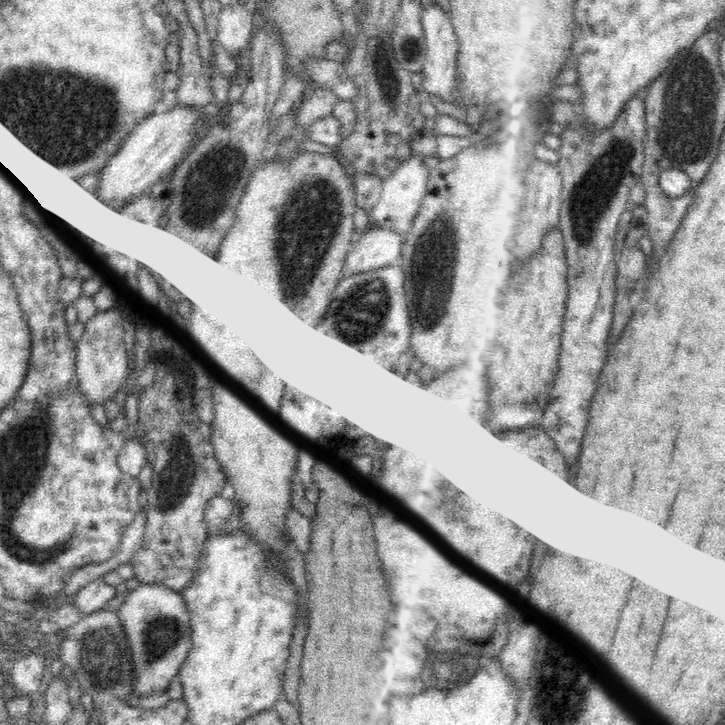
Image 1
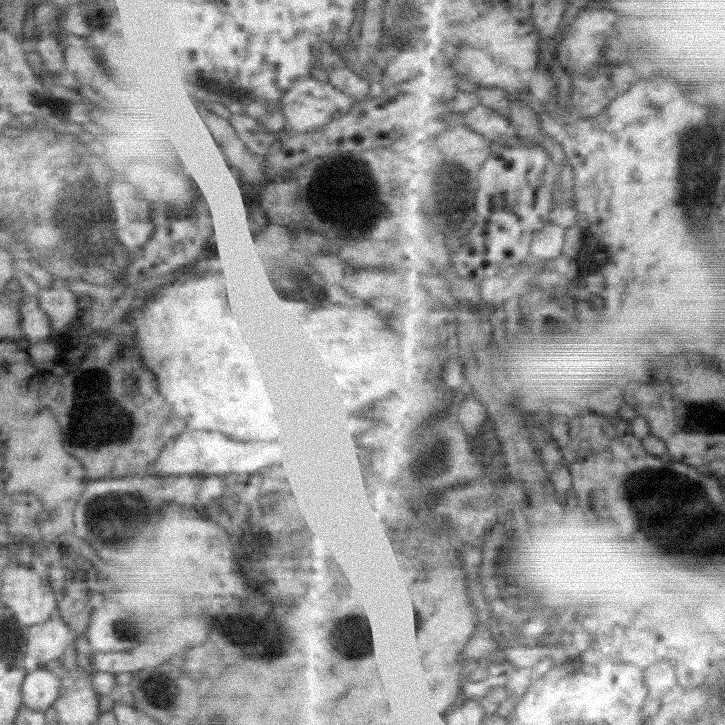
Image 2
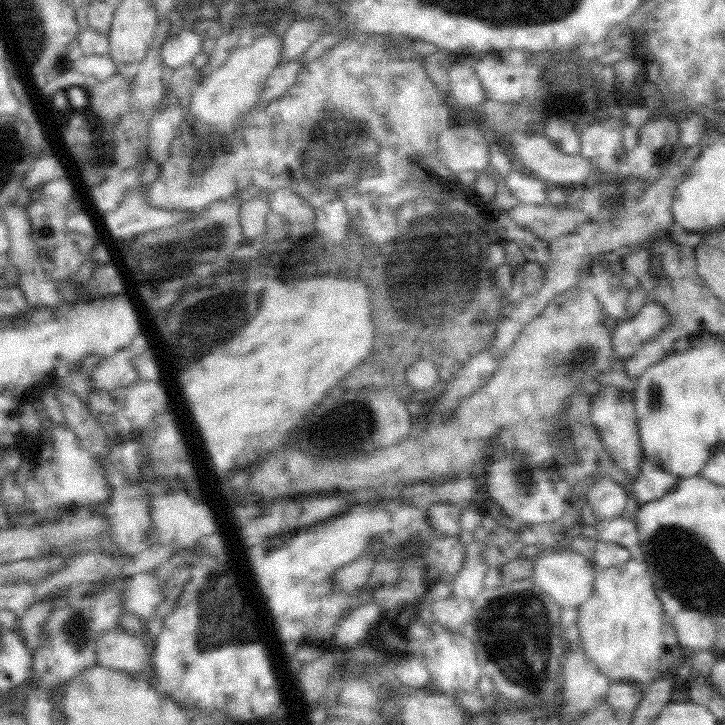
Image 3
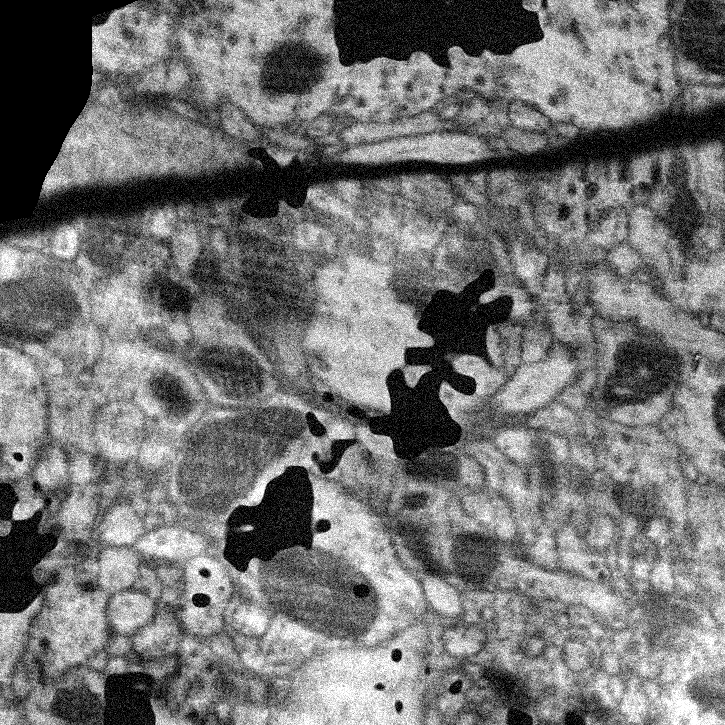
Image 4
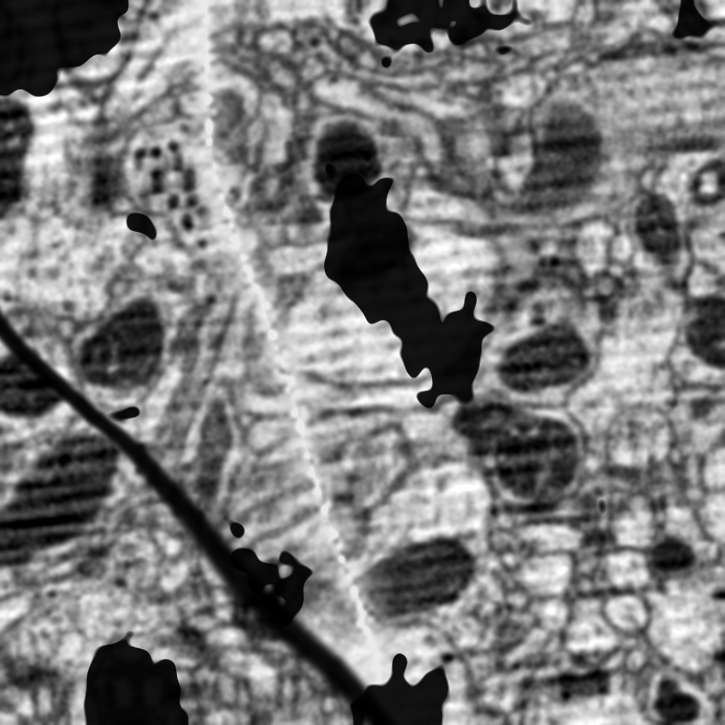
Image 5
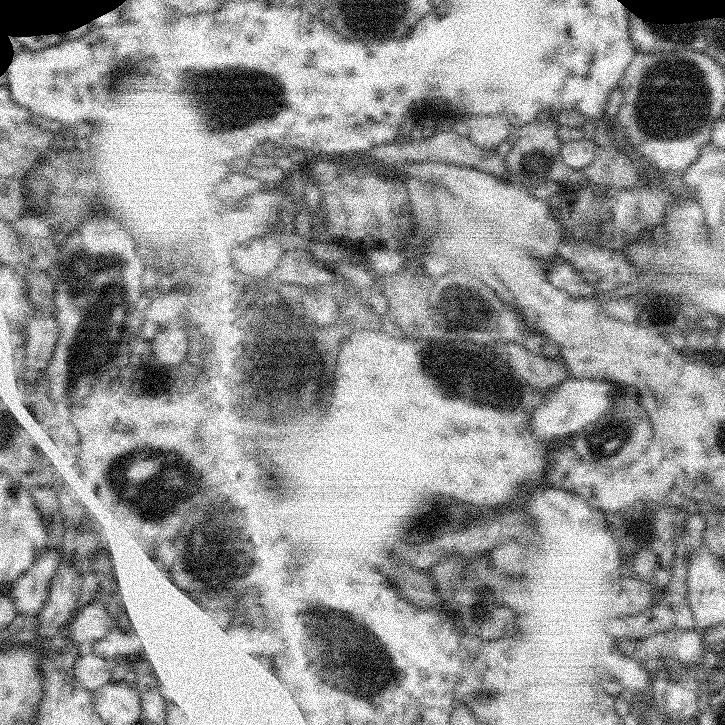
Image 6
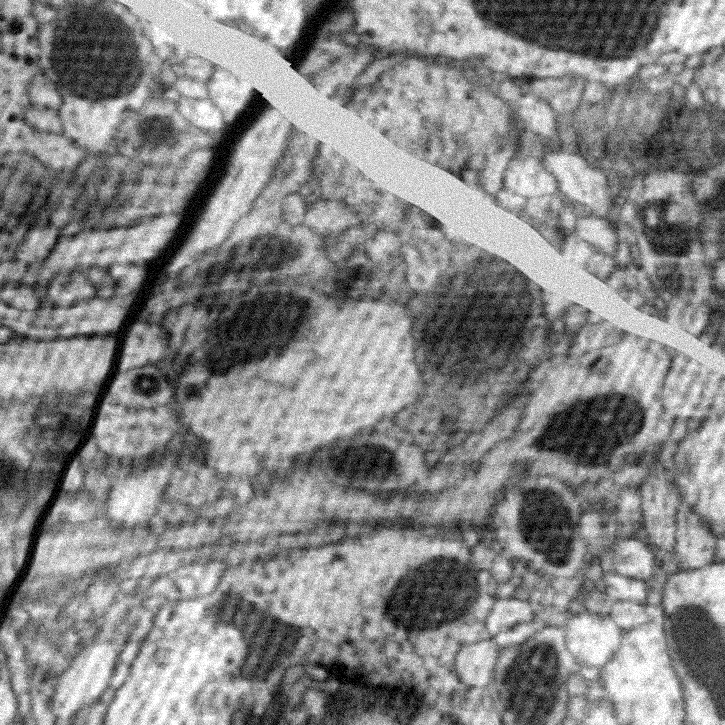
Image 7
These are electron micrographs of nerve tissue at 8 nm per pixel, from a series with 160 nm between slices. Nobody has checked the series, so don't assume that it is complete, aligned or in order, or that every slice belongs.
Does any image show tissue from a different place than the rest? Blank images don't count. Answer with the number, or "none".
1

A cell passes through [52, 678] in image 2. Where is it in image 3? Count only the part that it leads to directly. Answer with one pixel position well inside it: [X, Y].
[568, 576]

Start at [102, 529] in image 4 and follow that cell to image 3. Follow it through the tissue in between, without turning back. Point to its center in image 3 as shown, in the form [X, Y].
[608, 498]

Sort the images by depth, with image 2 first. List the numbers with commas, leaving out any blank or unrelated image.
2, 5, 4, 6, 7, 3

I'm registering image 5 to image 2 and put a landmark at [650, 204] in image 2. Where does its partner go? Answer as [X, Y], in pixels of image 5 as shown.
[34, 194]

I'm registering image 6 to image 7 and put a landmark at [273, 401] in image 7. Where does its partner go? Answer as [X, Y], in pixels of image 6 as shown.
[481, 462]

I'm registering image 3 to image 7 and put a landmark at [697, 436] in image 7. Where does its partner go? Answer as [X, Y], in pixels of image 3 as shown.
[662, 367]

